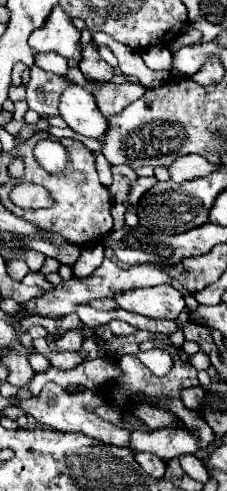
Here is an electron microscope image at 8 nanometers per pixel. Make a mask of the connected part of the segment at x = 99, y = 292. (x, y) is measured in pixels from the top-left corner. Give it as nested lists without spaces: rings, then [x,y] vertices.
[[[104,259],[102,265],[88,277],[72,277],[68,281],[64,281],[60,275],[48,275],[46,277],[48,283],[52,283],[52,289],[46,291],[46,295],[36,299],[36,315],[40,317],[64,317],[68,313],[76,313],[76,309],[80,305],[88,305],[92,299],[104,299],[104,297],[116,297],[116,293],[120,291],[128,291],[128,289],[140,289],[140,287],[154,287],[154,285],[162,285],[162,283],[172,283],[176,281],[168,271],[148,265],[148,267],[130,267],[130,269],[122,269],[116,263],[112,263],[110,259]]]

